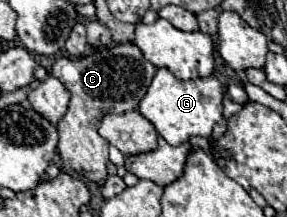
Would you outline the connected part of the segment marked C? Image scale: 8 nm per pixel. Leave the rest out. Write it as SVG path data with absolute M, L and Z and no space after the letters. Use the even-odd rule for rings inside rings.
M132 42L100 46L96 48L96 52L82 58L56 58L50 74L56 76L72 94L68 112L56 126L60 134L58 152L66 166L84 174L96 184L104 182L104 178L108 176L108 142L98 134L98 124L110 112L136 110L152 82L154 72L156 66L152 66Z

